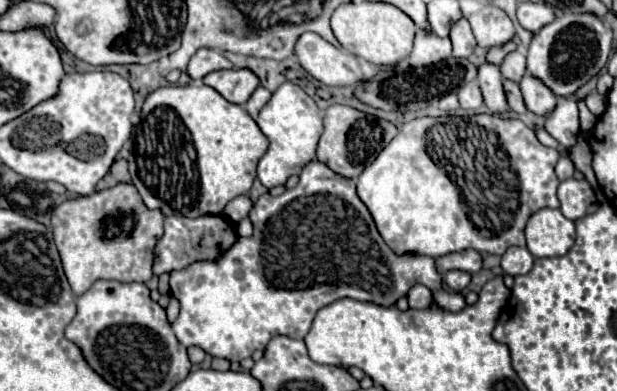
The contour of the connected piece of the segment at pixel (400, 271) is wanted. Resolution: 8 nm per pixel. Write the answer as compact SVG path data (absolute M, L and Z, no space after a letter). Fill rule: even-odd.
M315 159L303 167L301 179L293 189L287 189L277 197L269 193L259 197L249 213L249 219L253 223L253 235L241 237L227 253L221 253L219 261L195 263L169 275L171 295L181 307L179 317L171 327L181 345L197 345L213 357L243 361L251 357L255 349L265 349L271 337L287 335L291 339L303 339L311 329L315 313L333 301L357 299L381 307L395 307L397 299L405 297L417 283L429 287L431 291L443 287L435 261L423 255L393 253L381 239L371 213L363 201L359 201L355 181L331 173L327 165Z

